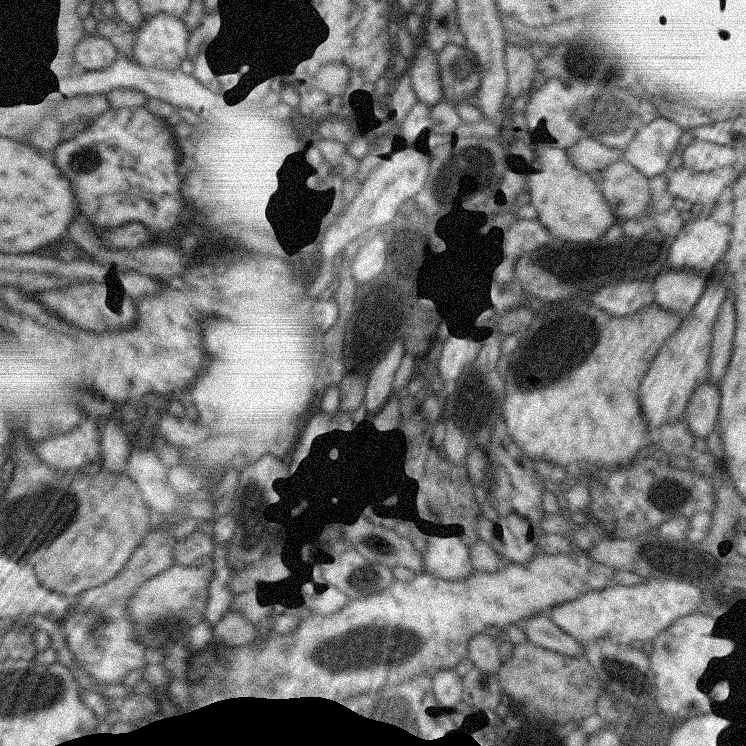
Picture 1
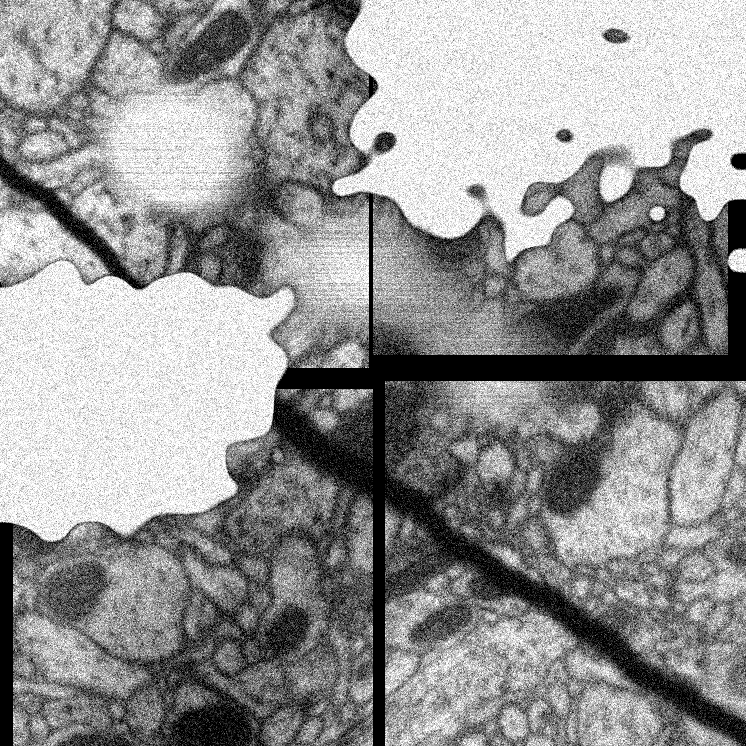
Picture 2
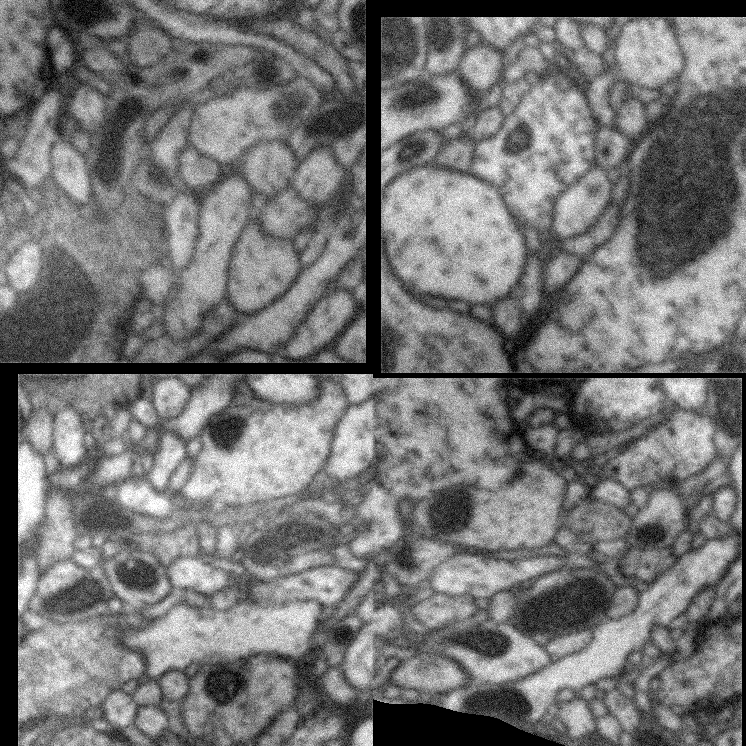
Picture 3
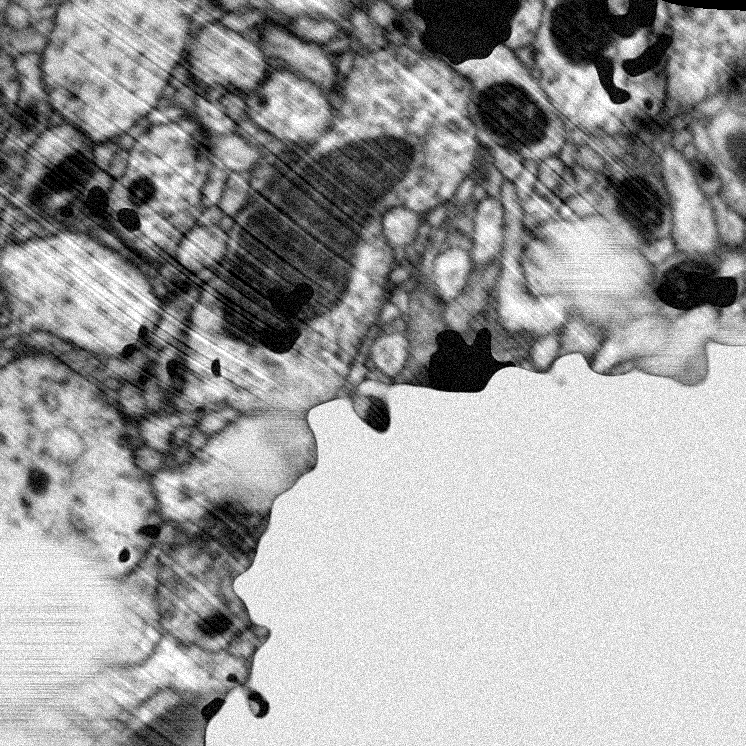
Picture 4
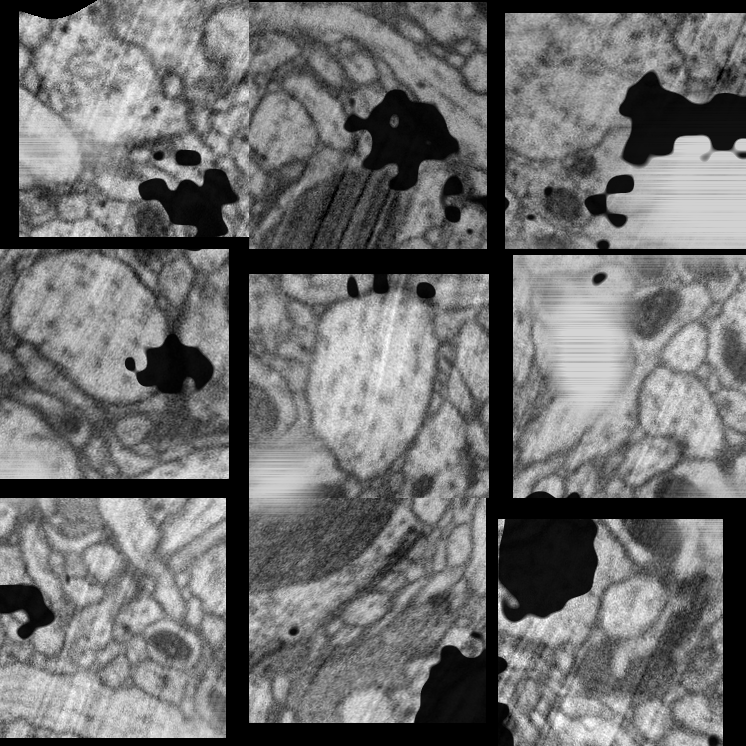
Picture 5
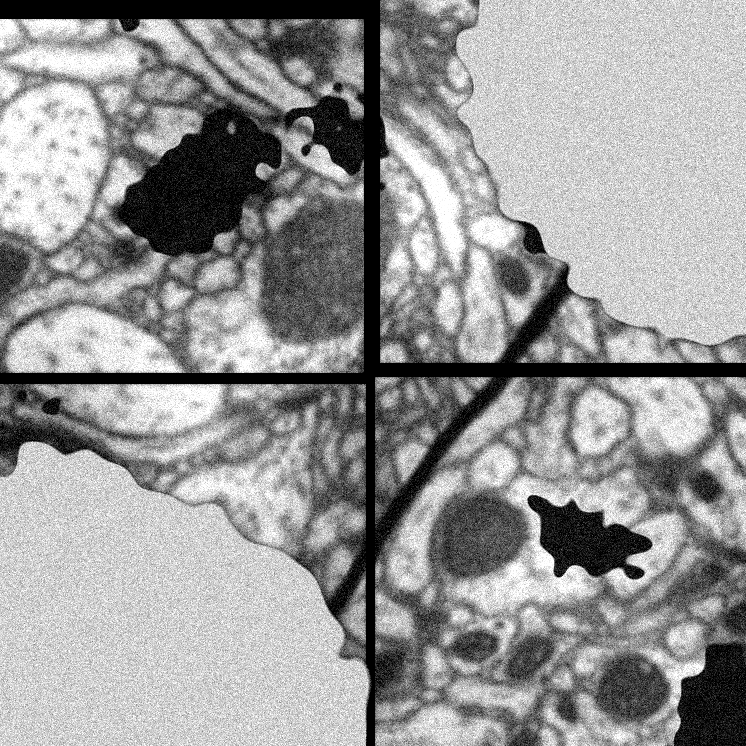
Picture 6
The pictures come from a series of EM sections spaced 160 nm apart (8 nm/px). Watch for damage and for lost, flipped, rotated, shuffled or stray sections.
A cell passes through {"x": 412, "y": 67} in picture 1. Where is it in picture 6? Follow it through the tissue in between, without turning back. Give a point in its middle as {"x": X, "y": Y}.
{"x": 484, "y": 350}

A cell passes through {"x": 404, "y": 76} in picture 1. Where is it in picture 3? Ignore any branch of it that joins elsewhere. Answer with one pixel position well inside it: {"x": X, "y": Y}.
{"x": 34, "y": 163}

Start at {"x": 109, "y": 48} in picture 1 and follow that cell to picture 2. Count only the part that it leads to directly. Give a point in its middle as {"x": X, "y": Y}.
{"x": 43, "y": 146}

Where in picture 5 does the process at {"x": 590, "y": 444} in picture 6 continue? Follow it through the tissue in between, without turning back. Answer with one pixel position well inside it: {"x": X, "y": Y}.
{"x": 648, "y": 457}

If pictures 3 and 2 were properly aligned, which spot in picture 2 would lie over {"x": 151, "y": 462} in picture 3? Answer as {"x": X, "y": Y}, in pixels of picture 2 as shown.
{"x": 483, "y": 534}

